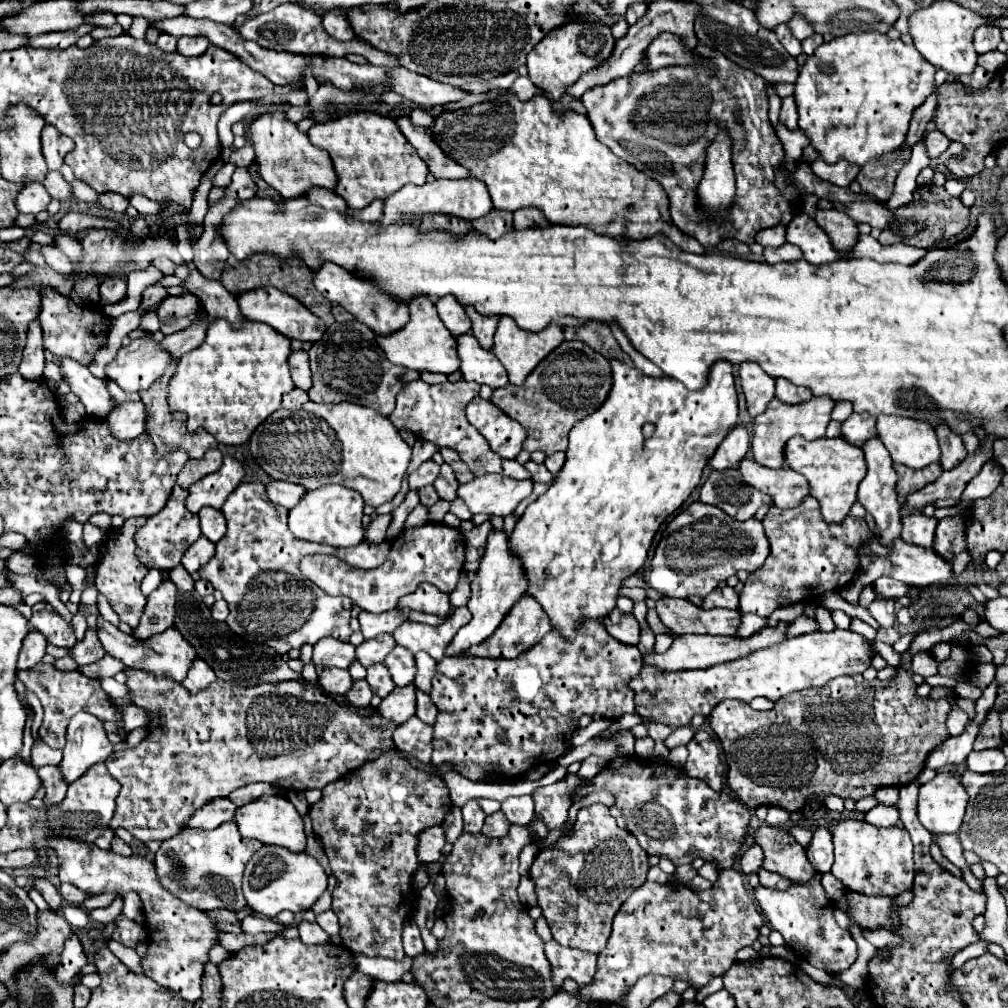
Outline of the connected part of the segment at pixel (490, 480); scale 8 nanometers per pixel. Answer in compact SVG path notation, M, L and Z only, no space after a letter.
M478 476L468 484L462 484L458 488L458 496L466 502L472 514L490 514L490 516L508 516L516 510L516 506L532 494L532 480L508 480L506 476Z

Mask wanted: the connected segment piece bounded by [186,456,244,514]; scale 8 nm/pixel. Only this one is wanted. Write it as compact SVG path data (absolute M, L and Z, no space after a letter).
M224 456L224 464L218 472L204 476L202 480L188 488L190 496L186 500L186 508L194 514L200 512L200 508L204 506L220 510L226 498L232 494L232 490L242 482L242 478L244 478L242 464L232 456Z

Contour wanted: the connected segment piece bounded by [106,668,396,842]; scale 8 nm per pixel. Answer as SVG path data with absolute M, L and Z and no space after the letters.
M124 668L126 672L126 686L130 688L130 692L134 694L136 698L136 706L144 708L148 714L150 714L150 722L148 722L148 736L136 746L136 748L128 748L128 750L122 750L122 752L112 752L106 760L106 766L108 770L112 772L112 776L116 776L116 780L122 784L122 790L116 798L116 810L114 810L114 818L110 820L110 830L116 830L116 828L126 828L136 840L140 842L146 842L146 840L166 840L166 838L172 838L180 832L180 824L184 824L184 820L188 820L188 816L192 816L192 812L196 812L196 808L200 808L200 804L208 804L208 800L214 800L214 798L220 798L220 796L228 796L232 790L236 788L242 788L246 784L252 784L252 782L268 782L276 788L282 788L282 790L310 790L310 788L324 788L326 784L334 782L334 780L340 780L340 776L356 770L358 766L364 764L366 756L370 752L374 752L376 748L380 750L390 750L394 748L392 744L392 732L396 730L394 724L388 724L388 720L380 720L380 716L376 716L376 710L372 710L372 716L360 716L360 714L354 714L350 712L346 706L340 706L336 704L332 698L324 696L318 688L314 686L304 686L300 682L280 682L280 684L254 684L254 686L232 686L224 680L216 680L212 682L204 692L198 692L198 694L190 694L182 684L170 680L170 678L164 678L164 676L154 676L152 672L144 672L142 668Z

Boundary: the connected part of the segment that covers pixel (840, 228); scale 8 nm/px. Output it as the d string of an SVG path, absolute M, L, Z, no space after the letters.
M818 210L816 212L816 224L828 234L832 246L836 252L850 252L854 244L858 242L858 224L844 212L838 210Z

